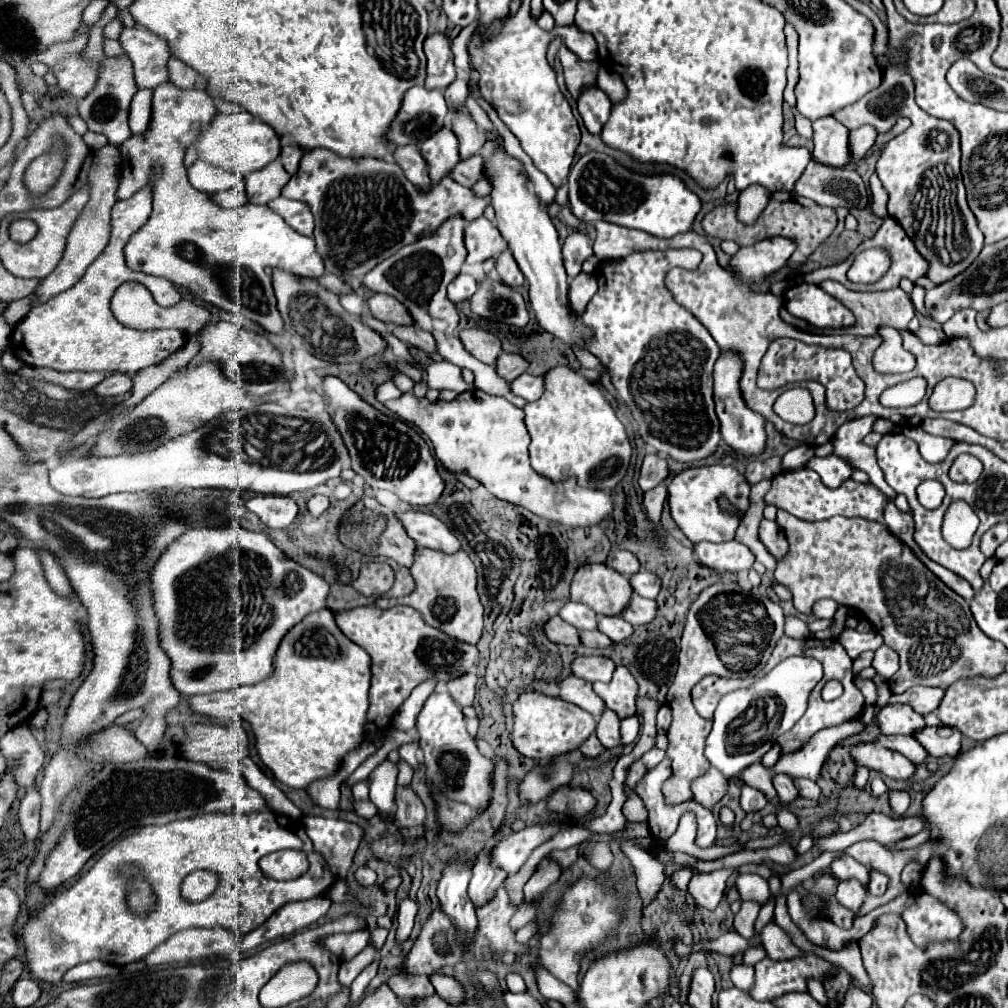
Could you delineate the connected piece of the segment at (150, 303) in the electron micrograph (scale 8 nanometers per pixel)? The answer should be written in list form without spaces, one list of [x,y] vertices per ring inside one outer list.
[[[127,282],[122,284],[115,292],[113,300],[111,300],[111,310],[121,324],[127,324],[131,328],[137,330],[153,330],[153,328],[177,328],[185,334],[195,334],[199,332],[209,320],[207,320],[207,310],[199,304],[195,304],[193,300],[181,300],[179,304],[171,306],[171,308],[163,308],[159,304],[155,304],[155,300],[151,300],[151,294],[145,286],[137,284],[137,282]]]

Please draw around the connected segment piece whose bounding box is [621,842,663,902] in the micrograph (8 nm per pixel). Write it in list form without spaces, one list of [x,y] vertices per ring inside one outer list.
[[[621,842],[623,852],[631,858],[631,864],[637,872],[637,890],[641,894],[641,898],[645,902],[649,902],[663,884],[663,866],[659,866],[659,862],[645,850],[641,850],[635,844],[629,842]]]

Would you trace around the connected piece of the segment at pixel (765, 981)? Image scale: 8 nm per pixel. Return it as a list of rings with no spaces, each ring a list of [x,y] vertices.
[[[807,954],[797,960],[763,962],[763,968],[759,964],[757,968],[751,996],[755,1000],[773,1000],[787,992],[805,992],[809,976],[823,982],[833,966],[813,954]]]

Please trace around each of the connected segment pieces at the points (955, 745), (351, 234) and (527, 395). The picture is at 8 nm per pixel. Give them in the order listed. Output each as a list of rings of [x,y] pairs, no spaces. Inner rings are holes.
[[[947,726],[923,728],[915,734],[915,740],[919,740],[931,756],[957,756],[961,750],[961,732]]]
[[[317,148],[303,156],[299,172],[293,174],[291,182],[283,188],[283,196],[291,200],[301,200],[311,206],[315,216],[315,240],[321,258],[325,260],[325,270],[339,276],[355,276],[363,278],[369,270],[373,270],[379,262],[393,256],[399,248],[413,244],[415,240],[429,236],[439,228],[449,216],[463,214],[465,220],[475,220],[483,214],[483,208],[489,204],[485,198],[475,196],[469,188],[463,188],[449,176],[439,182],[433,182],[429,190],[419,190],[413,182],[409,182],[403,174],[403,168],[391,160],[365,158],[353,162],[351,158],[339,158],[335,152]]]
[[[523,374],[511,382],[511,390],[513,390],[513,394],[525,398],[527,402],[539,400],[539,396],[543,396],[543,376]]]

